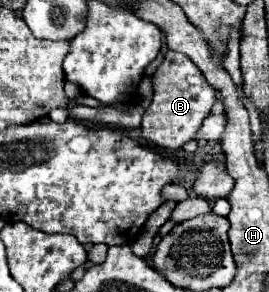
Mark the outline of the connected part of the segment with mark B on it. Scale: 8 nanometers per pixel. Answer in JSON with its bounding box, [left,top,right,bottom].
[142,52,216,150]

